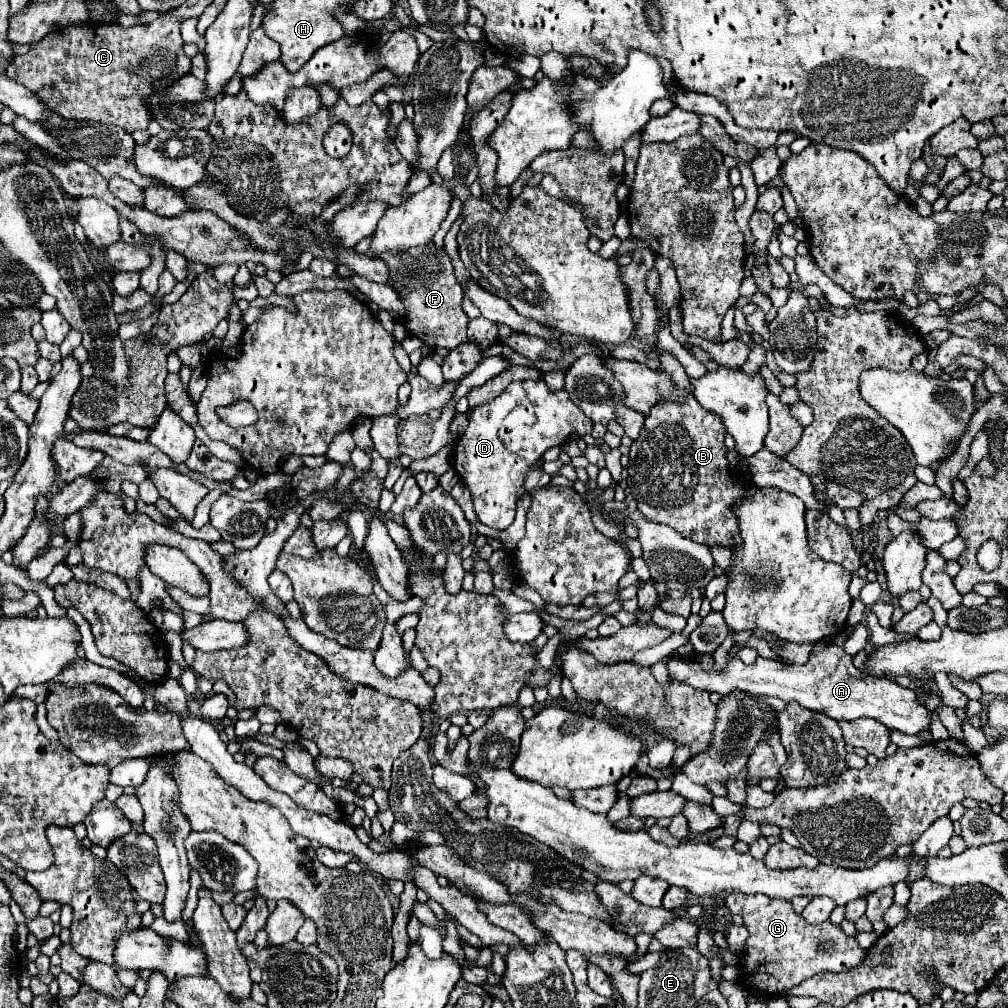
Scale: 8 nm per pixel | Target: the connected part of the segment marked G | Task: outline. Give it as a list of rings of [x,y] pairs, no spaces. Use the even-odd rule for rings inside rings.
[[[730,894],[726,898],[726,906],[732,914],[740,914],[744,918],[744,926],[750,932],[744,942],[744,956],[740,958],[740,978],[738,986],[742,986],[748,994],[758,994],[764,998],[774,998],[786,994],[792,986],[798,986],[802,980],[814,976],[816,972],[844,972],[862,962],[866,950],[862,950],[854,936],[846,936],[844,930],[830,920],[822,924],[808,924],[800,914],[794,912],[790,902],[774,900],[762,894]],[[824,940],[832,940],[834,948],[830,952],[820,952],[816,946]]]

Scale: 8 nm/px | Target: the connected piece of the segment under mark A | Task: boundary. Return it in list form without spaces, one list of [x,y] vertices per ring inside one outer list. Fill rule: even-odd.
[[[830,644],[824,652],[810,656],[806,664],[792,664],[792,666],[784,666],[768,658],[758,658],[754,664],[746,666],[738,656],[734,660],[728,656],[728,664],[724,672],[718,672],[716,668],[712,672],[706,672],[698,664],[696,654],[690,656],[690,660],[692,662],[688,664],[684,658],[672,658],[668,662],[670,676],[680,682],[688,682],[694,688],[704,688],[708,692],[730,694],[740,690],[740,692],[750,692],[754,696],[778,696],[784,702],[796,700],[798,704],[822,712],[838,722],[874,718],[886,724],[888,728],[910,736],[930,730],[932,724],[932,712],[918,702],[912,690],[898,686],[890,678],[870,678],[868,674],[862,674],[862,670],[858,670],[852,664],[852,658],[844,652],[844,648],[836,644]]]

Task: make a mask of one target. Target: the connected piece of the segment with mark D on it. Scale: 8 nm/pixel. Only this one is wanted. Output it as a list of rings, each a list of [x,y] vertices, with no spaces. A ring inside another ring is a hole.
[[[542,380],[514,382],[494,402],[476,406],[466,432],[456,440],[454,468],[472,492],[478,522],[494,530],[506,530],[514,522],[516,492],[530,466],[548,448],[564,444],[572,434],[584,436],[590,432],[590,418],[570,402],[566,390],[554,394]]]

